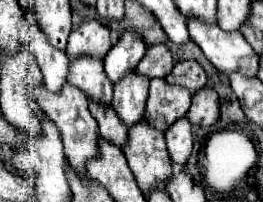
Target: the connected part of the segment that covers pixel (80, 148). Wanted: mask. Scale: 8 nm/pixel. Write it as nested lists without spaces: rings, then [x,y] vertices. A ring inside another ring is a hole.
[[[70,82],[64,84],[64,90],[60,90],[60,94],[50,94],[50,90],[44,90],[44,86],[36,86],[32,90],[32,96],[38,100],[38,104],[46,112],[46,116],[58,126],[62,142],[64,142],[64,152],[66,152],[70,164],[78,170],[80,176],[84,176],[86,174],[86,168],[84,168],[86,160],[94,158],[98,154],[98,148],[96,148],[98,126],[96,126],[96,120],[92,118],[92,114],[88,110],[88,100]]]

